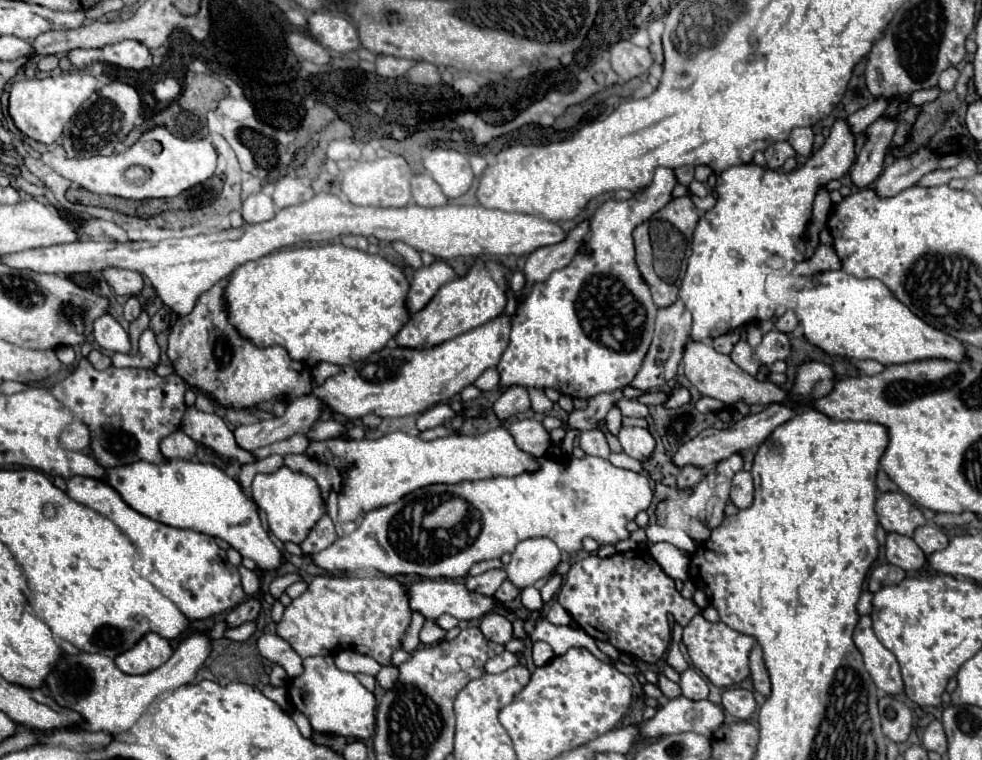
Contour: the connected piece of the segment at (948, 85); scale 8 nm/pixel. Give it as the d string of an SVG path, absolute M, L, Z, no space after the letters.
M951 67L951 69L943 71L943 73L941 73L941 77L939 77L939 89L941 89L941 91L951 91L951 89L955 87L957 77L959 77L959 71L957 71L955 67Z

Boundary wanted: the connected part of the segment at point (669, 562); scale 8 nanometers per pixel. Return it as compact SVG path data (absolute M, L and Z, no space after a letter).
M651 543L649 553L653 559L661 565L661 569L671 577L671 579L681 579L687 581L687 565L689 557L673 547L671 543Z

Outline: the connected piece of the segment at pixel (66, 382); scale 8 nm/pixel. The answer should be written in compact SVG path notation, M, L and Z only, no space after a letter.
M81 359L71 375L53 387L53 395L81 419L91 433L91 455L101 467L111 469L137 461L163 463L159 451L163 437L179 429L185 413L185 381L179 375L159 377L151 369L95 369L87 359Z

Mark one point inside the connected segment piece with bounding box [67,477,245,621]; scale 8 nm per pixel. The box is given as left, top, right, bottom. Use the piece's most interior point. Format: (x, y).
(189, 568)

